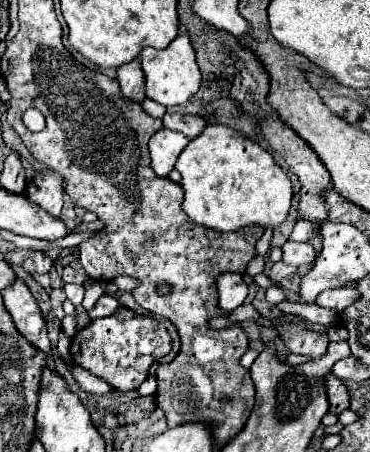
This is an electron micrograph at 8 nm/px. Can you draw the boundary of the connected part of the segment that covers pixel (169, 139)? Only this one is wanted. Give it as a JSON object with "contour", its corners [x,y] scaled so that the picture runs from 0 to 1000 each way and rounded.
{"contour":[[[432,283],[432,288],[405,305],[411,376],[416,376],[427,389],[449,394],[449,389],[465,381],[465,372],[470,372],[481,345],[486,345],[486,336],[508,323],[508,314],[514,314],[514,310],[508,310],[497,296],[470,292],[470,288],[454,288],[454,283]]]}

